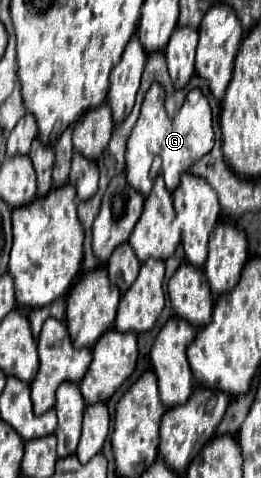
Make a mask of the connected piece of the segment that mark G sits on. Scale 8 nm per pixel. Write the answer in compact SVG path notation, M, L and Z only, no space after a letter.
M152 83L152 87L148 89L144 97L138 123L132 129L132 135L126 145L126 181L142 195L148 195L152 189L150 165L156 155L162 159L162 173L164 173L166 189L172 191L178 185L180 175L186 173L200 157L210 153L214 145L210 105L200 89L192 89L174 115L166 111L164 101L166 101L164 87L160 83Z

